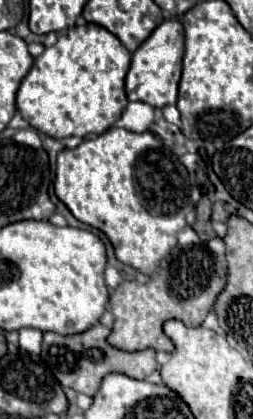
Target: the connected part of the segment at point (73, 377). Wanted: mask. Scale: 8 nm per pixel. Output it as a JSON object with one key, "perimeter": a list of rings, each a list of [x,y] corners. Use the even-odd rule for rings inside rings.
{"perimeter":[[[95,325],[79,335],[59,335],[59,333],[45,333],[43,335],[43,355],[41,359],[47,363],[47,367],[53,371],[53,375],[57,377],[57,381],[61,383],[61,387],[71,387],[79,393],[85,395],[95,395],[101,379],[109,373],[123,373],[127,377],[133,379],[145,379],[149,377],[155,369],[155,351],[153,349],[145,349],[145,351],[135,351],[135,353],[127,353],[127,351],[119,351],[115,347],[111,347],[105,341],[105,327],[103,325]]]}

